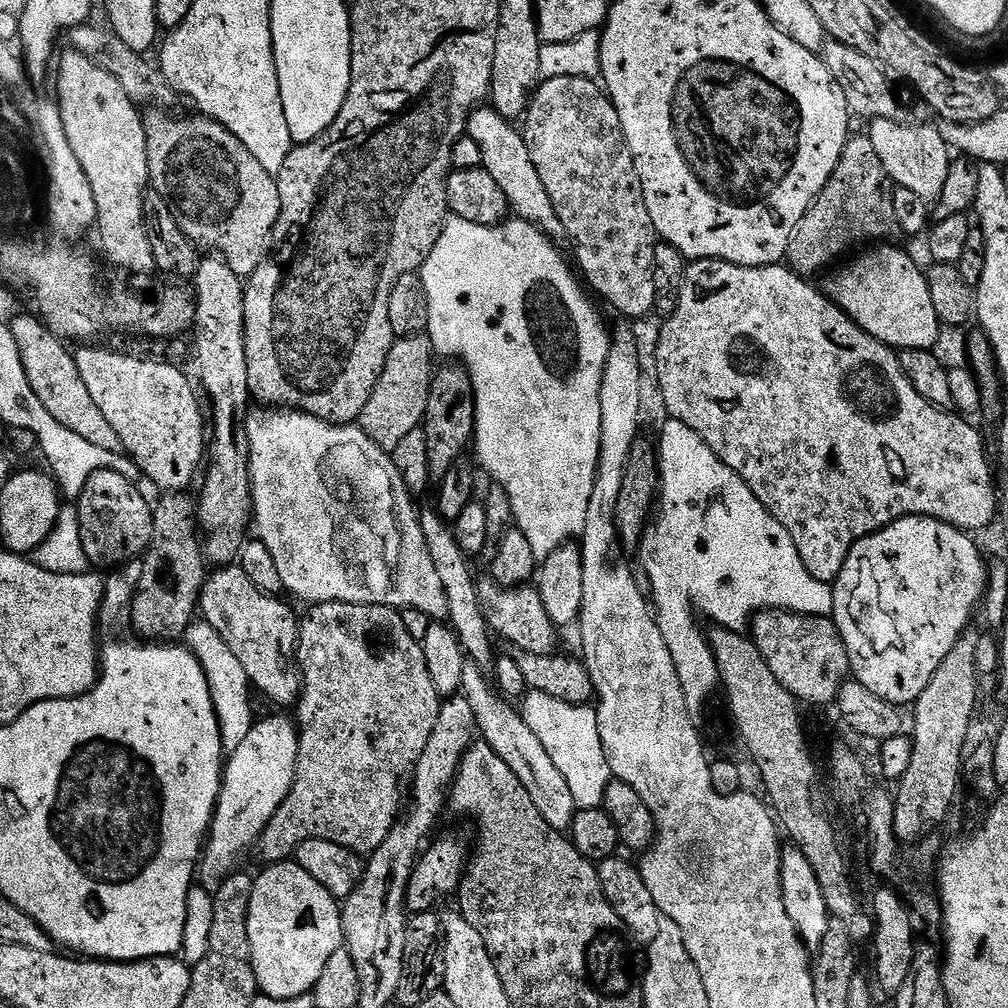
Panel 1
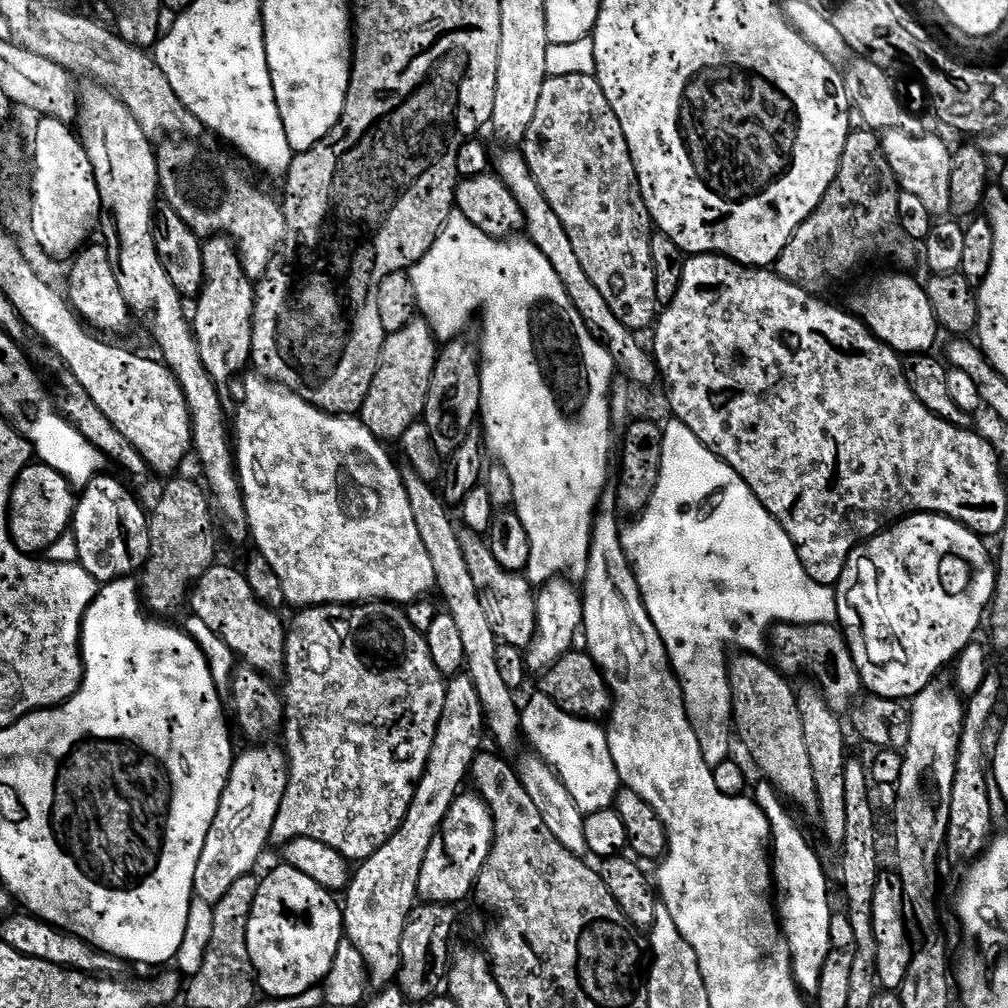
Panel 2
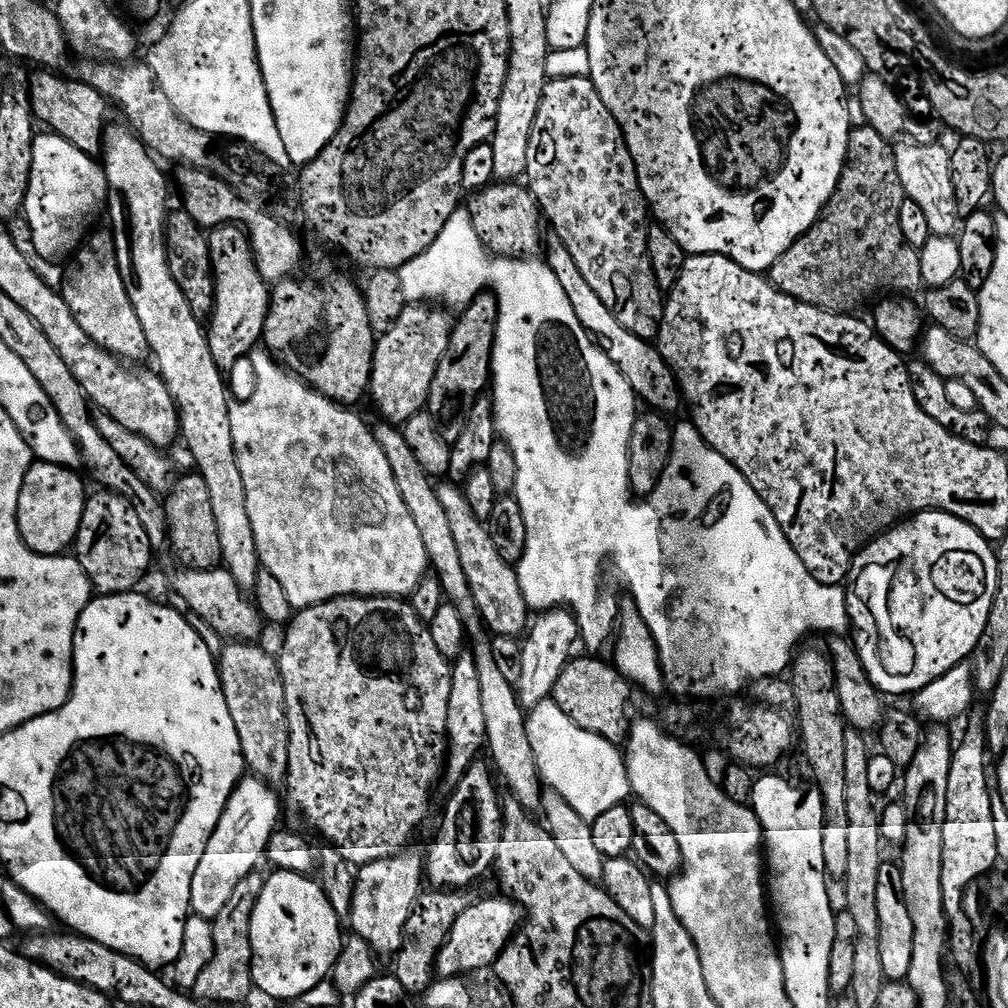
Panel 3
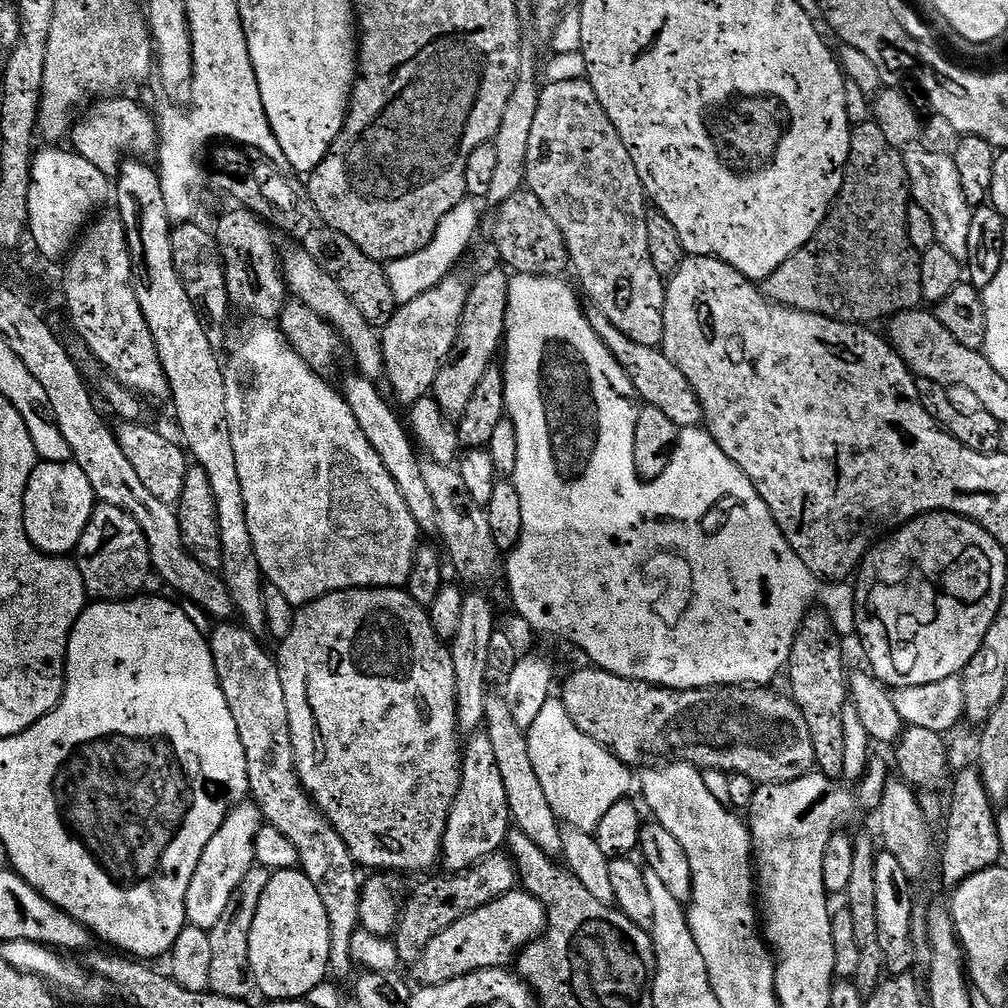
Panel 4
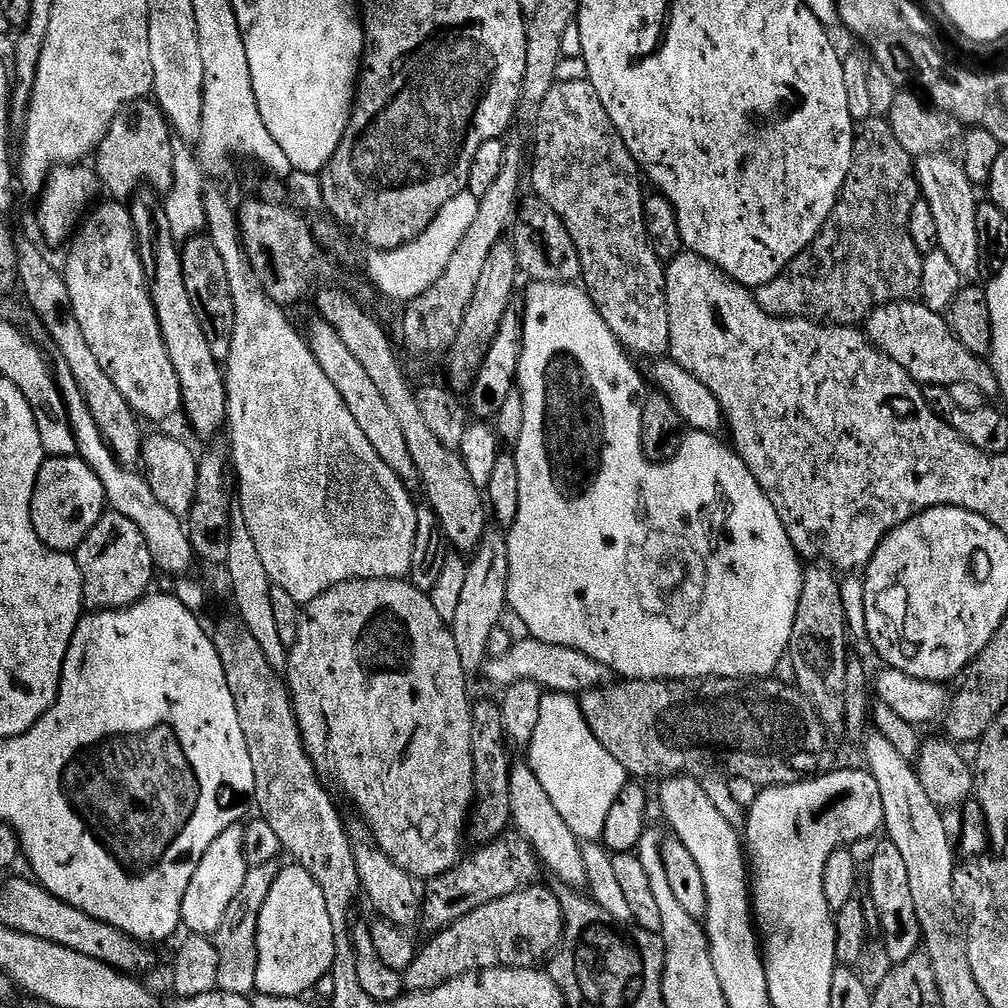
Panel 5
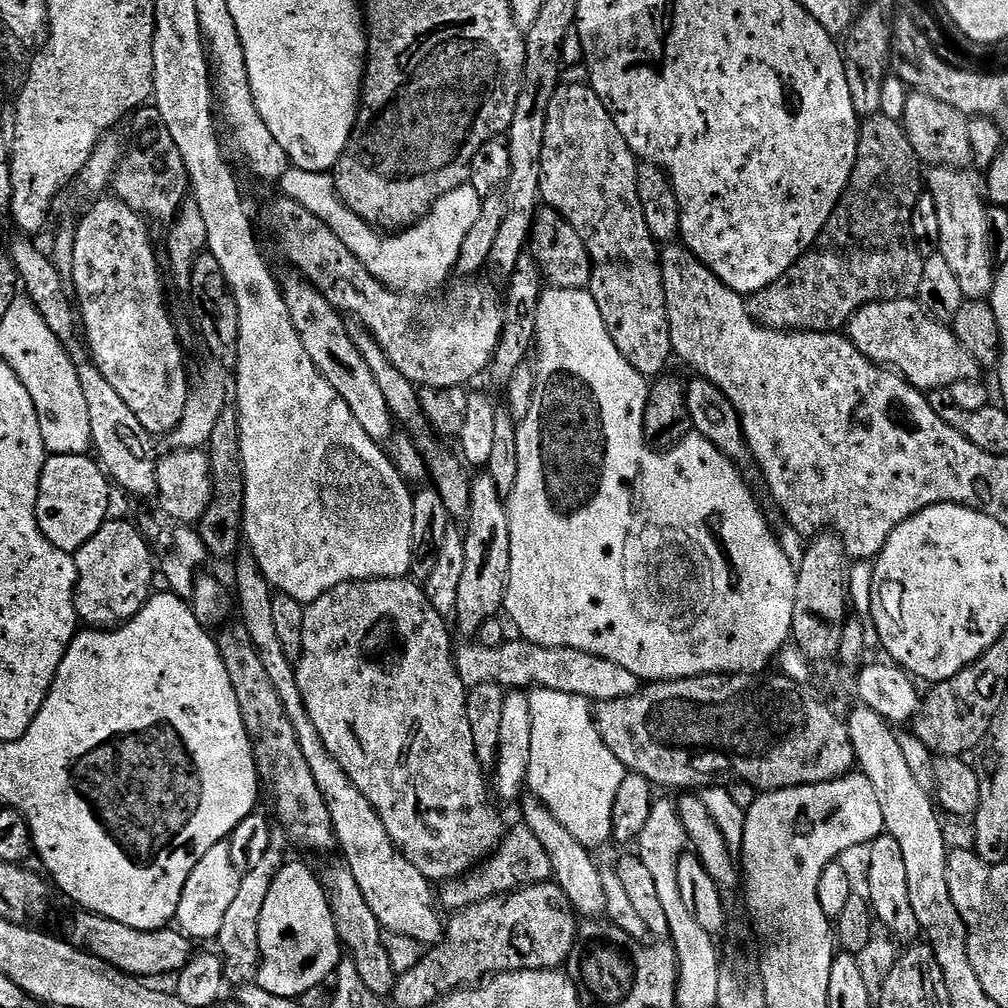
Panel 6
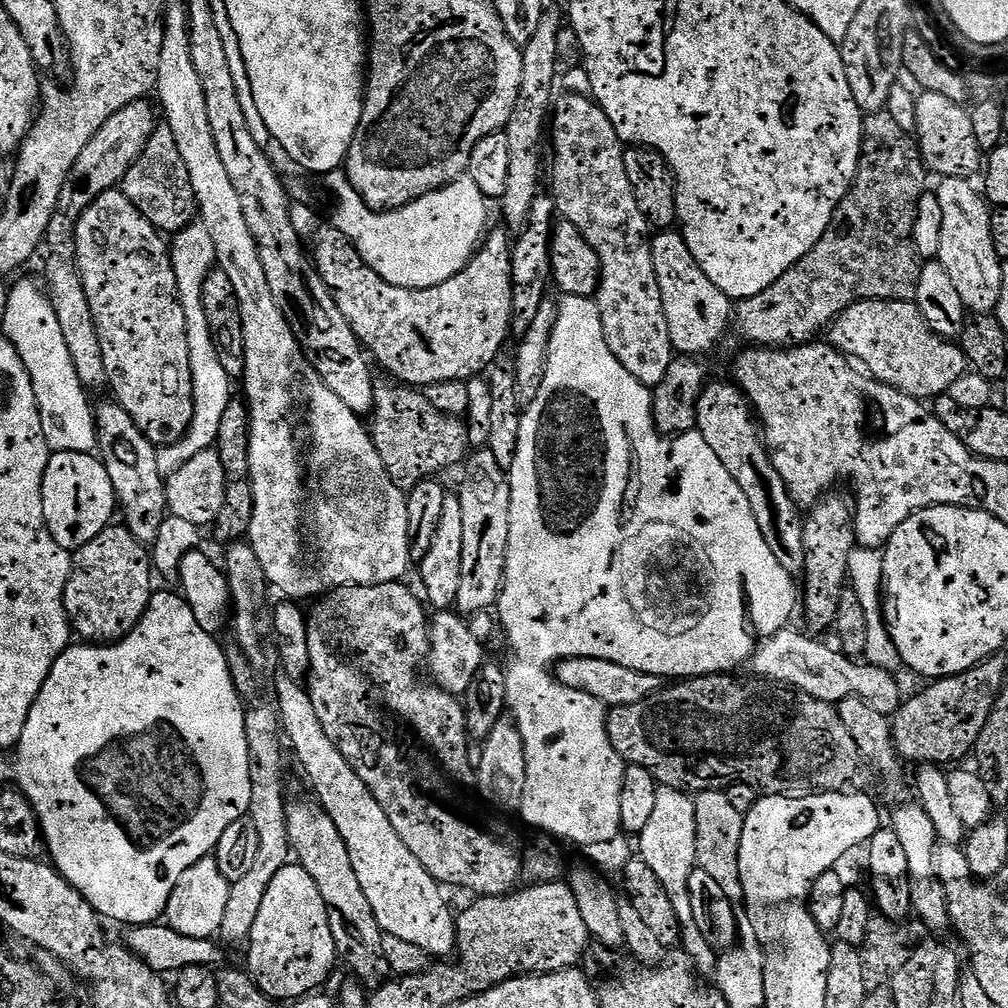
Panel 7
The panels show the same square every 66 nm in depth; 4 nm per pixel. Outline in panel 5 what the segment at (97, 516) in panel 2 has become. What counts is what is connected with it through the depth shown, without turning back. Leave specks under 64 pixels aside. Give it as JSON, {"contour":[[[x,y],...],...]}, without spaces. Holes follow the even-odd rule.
{"contour":[[[105,511],[100,521],[86,534],[86,538],[74,553],[82,574],[84,602],[89,609],[112,612],[116,608],[128,608],[149,595],[154,565],[150,558],[150,546],[142,538],[142,530],[122,514]]]}

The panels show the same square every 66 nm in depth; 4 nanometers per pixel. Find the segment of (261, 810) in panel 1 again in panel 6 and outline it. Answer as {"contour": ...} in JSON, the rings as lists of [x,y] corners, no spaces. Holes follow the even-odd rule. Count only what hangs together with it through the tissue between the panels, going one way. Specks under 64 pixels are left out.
{"contour":[[[227,843],[206,850],[206,858],[202,858],[202,862],[194,866],[190,878],[186,878],[186,886],[178,902],[175,923],[180,932],[192,942],[215,941],[222,930],[226,910],[231,905],[234,894],[238,894],[241,875],[242,873],[234,866],[234,862],[230,862],[230,850]]]}

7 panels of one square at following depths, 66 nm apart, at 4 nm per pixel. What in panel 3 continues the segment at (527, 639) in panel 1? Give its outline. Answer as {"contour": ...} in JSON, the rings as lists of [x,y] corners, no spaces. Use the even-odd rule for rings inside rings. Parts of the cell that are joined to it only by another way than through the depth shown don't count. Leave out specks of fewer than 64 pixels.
{"contour":[[[446,482],[436,484],[438,502],[442,502],[452,537],[458,546],[462,570],[466,570],[466,582],[470,582],[480,619],[492,636],[519,637],[529,627],[530,609],[522,594],[515,567],[508,564],[502,554],[498,554],[498,546],[494,546],[494,538],[490,538],[487,523],[474,516],[465,489],[456,482],[442,483]]]}

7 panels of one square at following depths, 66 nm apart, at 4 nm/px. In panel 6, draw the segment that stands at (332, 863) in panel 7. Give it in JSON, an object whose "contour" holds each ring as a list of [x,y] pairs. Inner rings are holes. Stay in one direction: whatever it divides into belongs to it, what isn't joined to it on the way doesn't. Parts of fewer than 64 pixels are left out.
{"contour":[[[340,862],[332,870],[323,875],[322,883],[328,893],[328,905],[332,908],[332,917],[336,923],[336,933],[340,939],[347,959],[358,966],[358,974],[362,974],[362,982],[370,986],[375,996],[391,997],[398,973],[390,966],[390,958],[386,955],[386,946],[382,946],[382,929],[378,918],[374,918],[374,910],[370,910],[366,898],[362,898],[362,890],[358,890],[358,882],[354,882],[354,874]]]}

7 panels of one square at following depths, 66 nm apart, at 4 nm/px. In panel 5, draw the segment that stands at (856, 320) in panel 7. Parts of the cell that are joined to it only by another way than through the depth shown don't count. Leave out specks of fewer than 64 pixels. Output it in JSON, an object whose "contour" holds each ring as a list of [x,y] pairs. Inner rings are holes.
{"contour":[[[903,300],[897,304],[887,304],[874,309],[866,321],[866,335],[877,350],[887,354],[894,362],[898,362],[898,366],[902,366],[902,370],[906,370],[906,374],[910,374],[910,378],[921,386],[933,384],[939,388],[949,389],[954,384],[965,384],[982,390],[985,398],[1000,396],[998,378],[991,363],[983,356],[970,354],[970,350],[966,350],[966,346],[962,346],[962,342],[958,342],[958,338],[950,330],[947,319],[941,313],[927,308],[923,302]]]}

